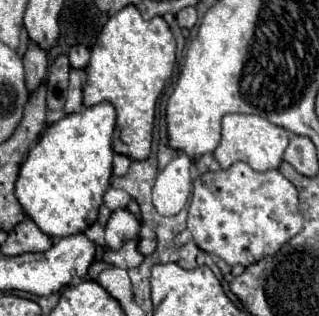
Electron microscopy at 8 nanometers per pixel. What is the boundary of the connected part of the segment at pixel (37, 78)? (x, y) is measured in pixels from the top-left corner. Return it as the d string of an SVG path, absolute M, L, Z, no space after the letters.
M30 43L22 61L24 61L24 69L26 69L26 89L28 89L28 93L34 93L46 79L46 67L48 67L46 53L40 47L36 47L34 43Z

